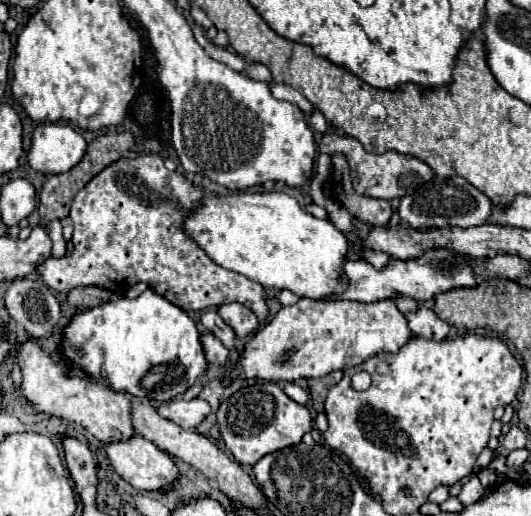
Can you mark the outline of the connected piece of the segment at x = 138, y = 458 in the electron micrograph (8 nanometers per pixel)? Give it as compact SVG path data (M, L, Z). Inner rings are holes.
M133 436L125 442L113 442L105 446L105 452L115 468L115 472L129 482L133 488L137 490L153 490L153 492L167 492L171 490L177 480L179 480L179 468L175 466L175 462L171 460L171 456L163 450L159 450L157 446L153 446L153 442L145 440L143 436Z

